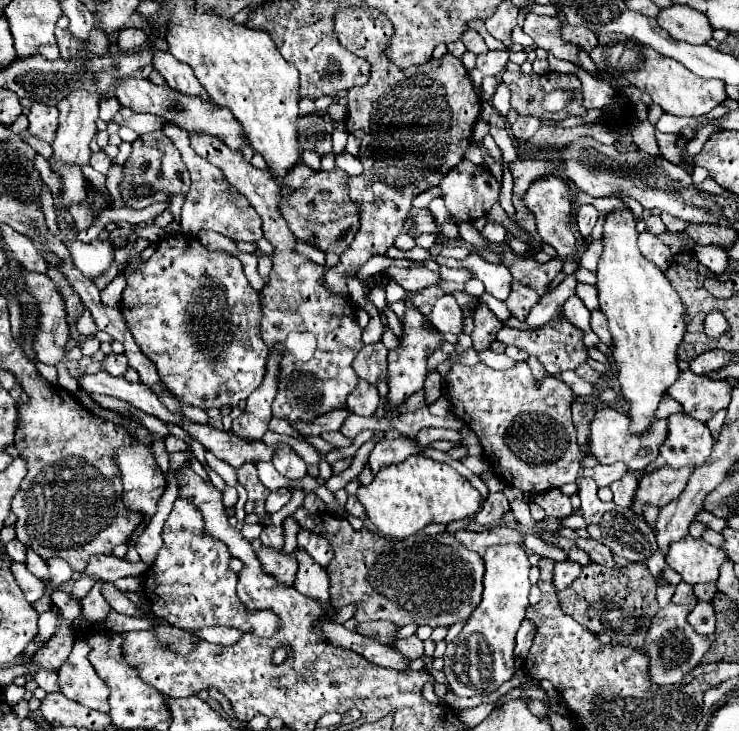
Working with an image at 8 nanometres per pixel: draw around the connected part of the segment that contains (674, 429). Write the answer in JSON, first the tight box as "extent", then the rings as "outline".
{"extent":[661,412,713,466],"outline":[[[685,412],[669,416],[669,436],[661,446],[661,452],[665,452],[665,462],[669,466],[701,466],[709,458],[711,446],[713,436],[703,422],[691,418]]]}

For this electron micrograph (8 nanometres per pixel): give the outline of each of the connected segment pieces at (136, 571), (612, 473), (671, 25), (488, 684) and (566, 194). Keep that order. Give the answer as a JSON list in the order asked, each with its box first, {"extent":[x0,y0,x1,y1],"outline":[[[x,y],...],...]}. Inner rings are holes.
[{"extent":[87,556,145,582],"outline":[[[91,556],[91,562],[87,566],[89,574],[97,574],[101,580],[115,582],[125,576],[141,576],[145,572],[145,564],[139,562],[129,562],[127,558],[117,558],[117,556]]]},{"extent":[583,462,627,488],"outline":[[[617,462],[617,464],[611,464],[611,466],[603,466],[603,464],[597,464],[595,468],[585,468],[583,470],[583,476],[589,476],[597,482],[599,488],[603,486],[609,486],[611,482],[623,478],[627,474],[627,466],[623,462]]]},{"extent":[657,6,713,44],"outline":[[[671,6],[661,10],[657,18],[659,26],[675,40],[689,42],[689,44],[707,44],[713,36],[711,22],[705,14],[691,10],[689,6]]]},{"extent":[445,544,529,696],"outline":[[[519,544],[491,546],[485,556],[485,578],[483,578],[483,598],[465,622],[459,636],[447,644],[445,658],[445,678],[451,690],[459,696],[487,696],[495,692],[503,682],[511,680],[515,674],[515,634],[525,618],[525,608],[529,606],[529,568],[527,554]]]},{"extent":[523,176,577,258],"outline":[[[559,176],[537,178],[535,182],[531,182],[529,190],[525,192],[523,202],[537,218],[537,232],[539,232],[541,240],[545,244],[551,244],[557,250],[559,258],[573,254],[577,248],[577,238],[575,238],[575,230],[573,230],[573,204],[575,204],[575,200],[573,200],[573,194],[571,194],[567,180],[563,180]]]}]

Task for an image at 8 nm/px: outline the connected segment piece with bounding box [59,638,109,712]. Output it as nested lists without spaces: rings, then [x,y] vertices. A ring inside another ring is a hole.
[[[79,638],[67,658],[67,662],[59,670],[59,684],[61,692],[69,698],[79,702],[81,706],[109,712],[109,688],[97,676],[95,668],[91,666],[87,654],[89,646],[83,638]]]

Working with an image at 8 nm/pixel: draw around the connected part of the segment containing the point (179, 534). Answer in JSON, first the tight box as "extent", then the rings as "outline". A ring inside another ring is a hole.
{"extent":[143,498,279,638],"outline":[[[177,498],[161,532],[163,546],[153,566],[143,574],[143,594],[151,604],[151,612],[179,628],[229,626],[241,632],[253,632],[259,638],[271,638],[279,630],[279,616],[271,610],[249,612],[243,606],[235,592],[237,574],[229,568],[231,554],[227,546],[215,542],[215,538],[207,538],[201,530],[203,518],[199,518],[199,510],[191,502]]]}

